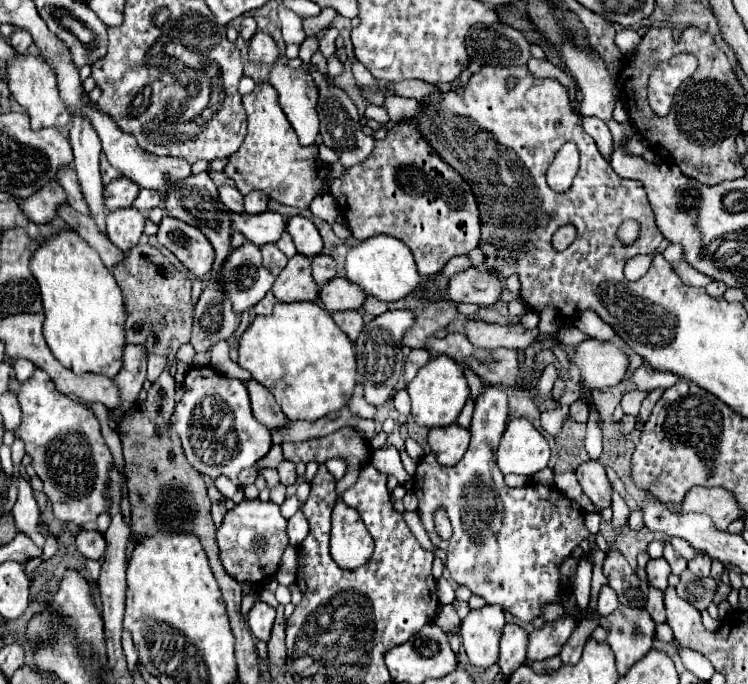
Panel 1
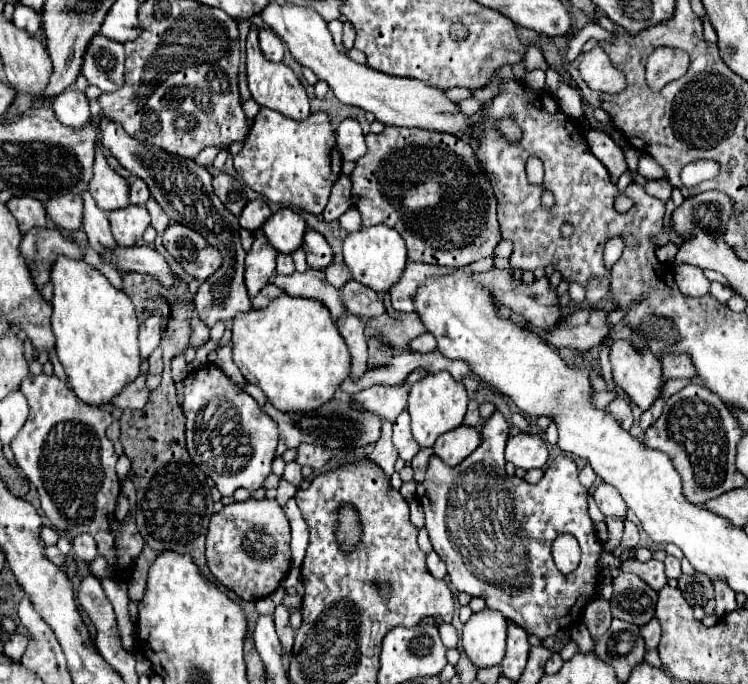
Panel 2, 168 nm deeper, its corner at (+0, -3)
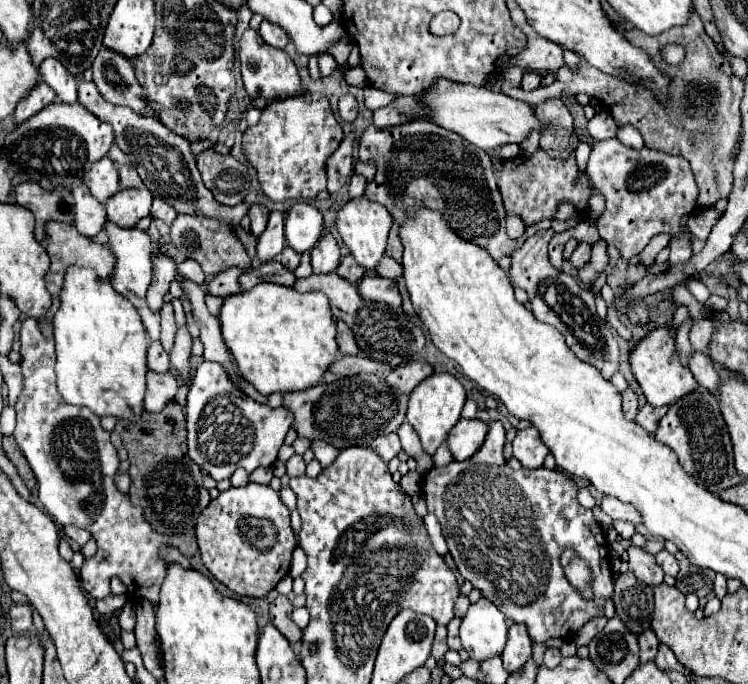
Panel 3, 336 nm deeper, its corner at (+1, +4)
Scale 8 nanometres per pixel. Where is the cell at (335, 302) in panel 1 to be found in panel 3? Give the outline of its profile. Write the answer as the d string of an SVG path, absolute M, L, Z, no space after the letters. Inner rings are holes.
M363 276L357 282L357 292L359 296L363 296L369 302L385 302L391 308L399 308L401 306L401 294L399 288L393 280L381 278L381 276Z

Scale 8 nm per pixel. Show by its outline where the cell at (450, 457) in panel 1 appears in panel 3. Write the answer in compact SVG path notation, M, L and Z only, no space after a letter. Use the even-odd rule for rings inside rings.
M461 418L449 432L447 436L447 446L453 454L455 460L467 460L471 458L483 444L485 440L485 434L487 434L487 424L473 418L473 420L467 420L467 418Z

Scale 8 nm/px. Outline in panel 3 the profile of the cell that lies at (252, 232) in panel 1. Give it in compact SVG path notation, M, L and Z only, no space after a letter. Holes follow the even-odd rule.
M305 202L293 204L285 212L285 240L287 244L297 252L311 250L313 244L319 240L323 234L323 216L321 212Z

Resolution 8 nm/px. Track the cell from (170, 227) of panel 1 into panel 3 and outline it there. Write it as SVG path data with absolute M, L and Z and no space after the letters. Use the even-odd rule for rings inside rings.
M179 214L171 224L171 242L183 258L193 258L195 262L199 262L207 276L215 276L217 272L223 272L231 266L251 268L251 260L239 238L229 230L227 224L215 218L197 218L197 216Z

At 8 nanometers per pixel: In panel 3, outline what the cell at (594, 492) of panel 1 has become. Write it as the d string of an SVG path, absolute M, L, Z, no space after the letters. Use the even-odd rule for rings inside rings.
M603 496L599 508L609 514L613 520L627 520L633 524L641 524L639 520L639 512L635 512L635 508L631 504L623 504L621 500L615 500L611 496Z

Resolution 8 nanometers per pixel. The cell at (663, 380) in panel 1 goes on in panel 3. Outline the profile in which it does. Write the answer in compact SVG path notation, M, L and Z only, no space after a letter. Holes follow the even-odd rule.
M709 318L693 322L693 328L689 332L689 340L691 340L691 346L695 352L705 352L711 332L713 332L713 322Z

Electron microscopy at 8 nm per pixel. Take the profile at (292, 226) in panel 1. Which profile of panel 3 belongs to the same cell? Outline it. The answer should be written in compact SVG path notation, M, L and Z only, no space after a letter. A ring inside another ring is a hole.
M325 232L319 242L311 248L311 266L313 266L313 274L327 274L333 272L339 266L339 246L335 242L335 238Z

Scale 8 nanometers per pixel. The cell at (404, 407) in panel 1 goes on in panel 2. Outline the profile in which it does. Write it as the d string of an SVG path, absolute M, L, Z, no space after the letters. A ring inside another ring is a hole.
M406 409L394 421L394 445L398 449L399 458L405 462L410 461L420 451L420 445L412 437L412 431L410 431L410 415L408 415Z

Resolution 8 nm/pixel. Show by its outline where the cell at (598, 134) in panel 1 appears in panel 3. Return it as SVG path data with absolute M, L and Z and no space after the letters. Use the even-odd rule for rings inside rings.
M617 138L597 140L587 170L593 188L597 188L607 200L605 212L597 218L599 236L615 246L623 260L637 256L655 234L681 236L686 231L681 225L681 216L695 210L697 184L689 162L681 156L651 152L649 148L633 150Z

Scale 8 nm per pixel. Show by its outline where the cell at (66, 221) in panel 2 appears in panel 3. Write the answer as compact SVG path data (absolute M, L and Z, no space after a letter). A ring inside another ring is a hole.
M85 184L71 188L71 194L75 198L75 228L85 236L95 236L103 228L103 220L107 220L105 206L89 194Z

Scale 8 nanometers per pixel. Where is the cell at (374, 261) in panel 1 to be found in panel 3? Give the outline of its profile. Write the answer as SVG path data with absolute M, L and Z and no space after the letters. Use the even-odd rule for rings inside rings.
M363 196L349 200L337 212L339 236L345 242L345 246L349 248L349 252L353 254L353 258L357 260L357 264L361 264L365 270L375 270L379 260L385 256L391 226L393 226L393 220L391 220L391 214L387 212L387 208L383 208L381 204L363 200Z

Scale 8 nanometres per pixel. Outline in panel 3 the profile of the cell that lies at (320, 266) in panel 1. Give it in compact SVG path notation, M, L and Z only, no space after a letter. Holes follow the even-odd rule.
M347 254L347 256L341 260L341 264L339 264L339 268L337 268L335 272L337 272L341 278L349 280L351 284L357 284L359 278L365 274L365 268L359 268L359 264L355 264L353 256Z

